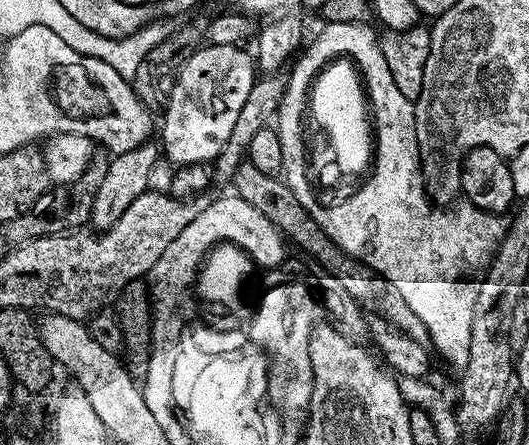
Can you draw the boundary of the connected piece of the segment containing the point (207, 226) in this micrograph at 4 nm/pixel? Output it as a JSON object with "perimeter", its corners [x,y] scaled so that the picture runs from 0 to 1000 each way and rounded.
{"perimeter":[[[435,440],[435,445],[406,443],[393,467],[386,467],[386,476],[378,476],[378,485],[371,485],[371,494],[363,494],[363,503],[355,503],[355,512],[348,512],[348,521],[340,521],[340,530],[333,530],[333,539],[325,539],[325,548],[318,548],[318,560],[310,564],[310,575],[302,575],[302,584],[295,584],[287,609],[287,625],[293,625],[291,643],[287,634],[287,746],[284,748],[284,807],[280,809],[280,836],[276,847],[267,852],[265,874],[272,890],[272,908],[280,908],[280,917],[287,926],[287,935],[301,953],[321,953],[321,930],[333,919],[329,910],[329,892],[325,890],[325,836],[333,827],[333,800],[336,784],[344,778],[344,746],[348,726],[344,726],[344,676],[352,670],[352,658],[363,652],[371,627],[378,613],[378,600],[384,596],[386,582],[395,573],[397,564],[414,548],[433,548],[452,553],[473,573],[482,591],[488,589],[495,598],[526,598],[541,580],[543,537],[537,528],[507,494],[505,485],[488,476],[484,467],[465,456],[457,445]]]}

